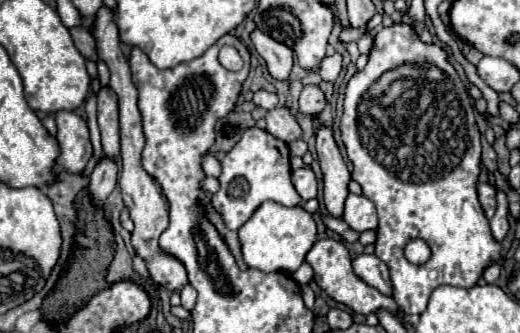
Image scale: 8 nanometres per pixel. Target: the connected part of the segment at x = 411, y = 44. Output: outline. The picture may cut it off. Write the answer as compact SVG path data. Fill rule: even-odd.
M395 22L387 28L383 28L381 32L377 32L373 48L369 52L369 62L363 70L355 72L353 78L347 82L345 86L345 100L343 100L343 120L341 120L341 138L343 144L347 148L347 156L353 162L353 180L361 184L363 188L363 196L367 196L379 214L379 232L377 232L377 242L375 242L375 256L381 258L391 274L391 282L393 282L393 296L395 302L405 310L405 314L421 314L427 308L427 302L433 294L433 290L441 284L449 284L449 286L471 288L477 284L477 280L483 276L483 270L497 262L501 258L501 244L491 236L491 228L489 228L489 220L483 214L483 208L479 204L477 198L477 180L479 180L479 172L481 172L481 134L475 122L475 110L471 104L471 96L463 84L463 80L459 78L457 70L453 68L453 64L449 62L449 54L445 48L437 46L437 44L427 44L419 38L419 34L415 32L415 28L409 22ZM413 238L421 238L429 244L431 248L431 258L425 264L411 264L405 260L403 256L403 248L409 240Z

